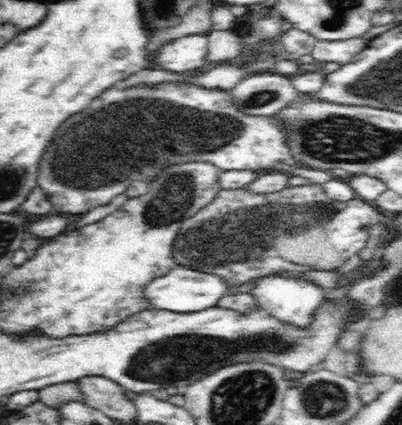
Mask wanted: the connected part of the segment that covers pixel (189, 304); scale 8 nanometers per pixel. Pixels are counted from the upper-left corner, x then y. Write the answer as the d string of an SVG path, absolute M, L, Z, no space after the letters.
M177 267L166 276L155 278L149 282L143 290L145 300L151 304L146 311L165 311L175 312L177 314L193 313L212 308L228 292L226 285L219 280L217 276L207 275L203 272L195 272L185 267Z

